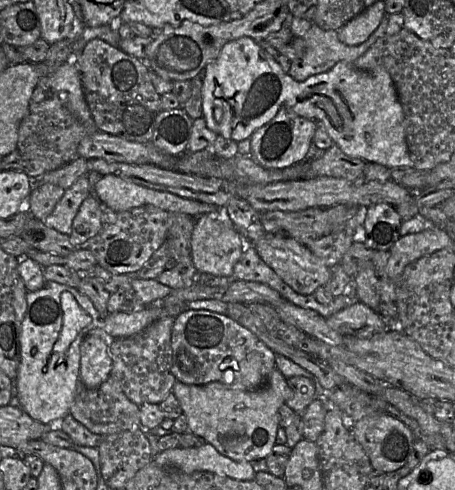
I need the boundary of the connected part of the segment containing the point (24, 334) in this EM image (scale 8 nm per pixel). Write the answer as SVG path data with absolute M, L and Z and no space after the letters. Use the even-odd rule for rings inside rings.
M46 281L38 291L28 292L27 309L20 336L21 362L17 383L20 408L34 420L56 426L66 415L78 391L80 380L80 345L95 328L103 330L108 339L134 336L164 316L176 318L187 305L167 306L164 299L129 312L101 314L91 300L77 289Z

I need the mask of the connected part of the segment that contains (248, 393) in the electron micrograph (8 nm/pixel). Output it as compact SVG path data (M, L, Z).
M277 368L273 370L264 386L254 390L232 389L219 382L206 385L188 385L177 380L173 387L173 393L187 418L188 432L204 439L222 455L236 461L250 463L255 460L266 459L273 452L277 431L280 427L279 409L285 404L288 391L287 379Z

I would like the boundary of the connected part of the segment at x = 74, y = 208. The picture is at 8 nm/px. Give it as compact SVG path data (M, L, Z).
M98 175L82 176L66 189L53 212L43 221L45 225L69 236L81 204L87 197L93 195L92 189L96 176Z

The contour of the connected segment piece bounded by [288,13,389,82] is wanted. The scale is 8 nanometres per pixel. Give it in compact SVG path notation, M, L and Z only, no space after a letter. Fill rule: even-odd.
M385 13L377 29L365 42L357 46L344 44L339 40L336 30L324 30L312 22L310 29L304 36L306 48L300 57L291 61L288 75L300 82L328 71L339 61L353 63L378 38L386 34L388 17L389 15Z

